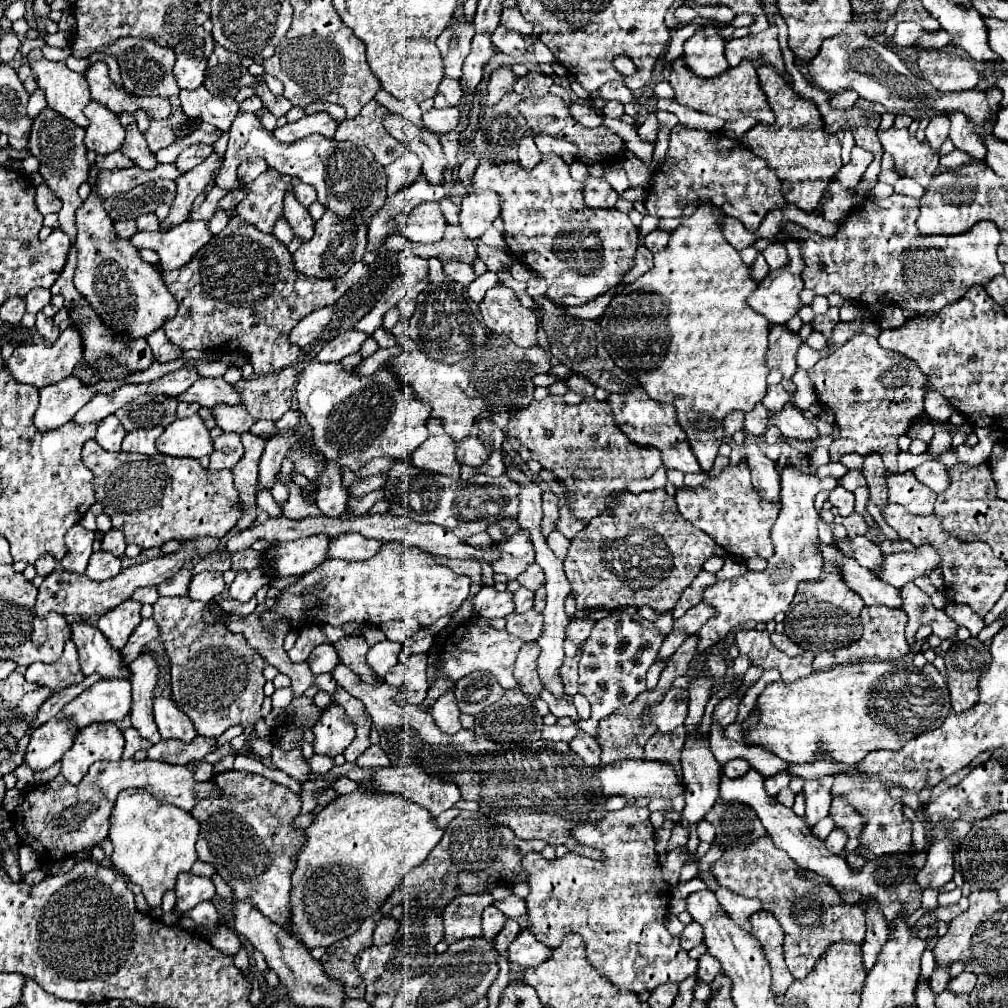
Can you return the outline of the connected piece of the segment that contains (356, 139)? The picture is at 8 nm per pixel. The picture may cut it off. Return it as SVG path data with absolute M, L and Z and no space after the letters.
M370 100L354 120L344 120L338 126L334 138L366 146L368 150L372 150L374 158L382 166L386 166L402 156L404 146L384 130L382 114L386 114L386 108Z

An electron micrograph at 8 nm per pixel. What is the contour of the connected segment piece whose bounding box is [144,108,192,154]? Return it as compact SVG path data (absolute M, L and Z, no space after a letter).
M172 108L172 114L168 118L158 120L150 116L150 126L144 132L148 150L154 154L160 148L170 146L178 138L178 132L186 132L190 128L192 128L192 122L190 118L186 118L186 114L180 108Z

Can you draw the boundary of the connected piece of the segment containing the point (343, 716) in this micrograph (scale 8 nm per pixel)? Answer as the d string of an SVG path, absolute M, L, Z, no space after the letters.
M330 704L324 708L320 720L312 726L314 754L336 756L342 754L354 740L354 724L342 706Z

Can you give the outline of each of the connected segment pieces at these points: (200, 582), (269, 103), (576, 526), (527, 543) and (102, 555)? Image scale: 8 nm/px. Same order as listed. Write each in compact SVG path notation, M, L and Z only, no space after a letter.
M220 572L194 574L188 584L188 598L200 602L212 602L224 590L224 580Z
M256 82L256 84L252 84L250 88L252 88L252 90L256 92L256 96L262 100L264 108L270 110L270 114L274 114L276 118L284 116L284 114L292 108L292 102L286 100L284 96L274 96L274 94L268 90L266 82Z
M568 506L560 508L560 518L556 520L556 530L558 532L562 532L566 538L574 538L584 526L586 526L586 522L578 522L578 520L572 518Z
M528 530L514 532L504 542L494 544L494 550L498 552L498 558L490 562L490 566L496 574L504 574L508 580L514 580L522 574L522 568L534 562L534 546Z
M98 550L98 552L92 552L84 574L92 580L104 580L104 578L110 578L110 576L118 574L120 570L122 570L122 566L120 566L118 556L106 554L104 550Z

